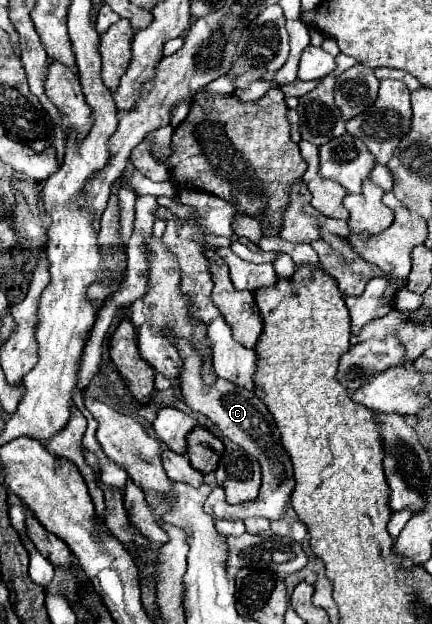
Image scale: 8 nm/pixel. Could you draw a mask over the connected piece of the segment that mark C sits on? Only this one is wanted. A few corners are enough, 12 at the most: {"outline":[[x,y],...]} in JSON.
{"outline":[[175,337],[183,401],[261,463],[255,501],[229,505],[215,487],[213,519],[279,519],[295,487],[273,415],[253,391],[221,377]]}

